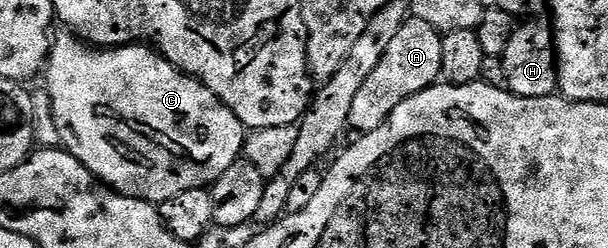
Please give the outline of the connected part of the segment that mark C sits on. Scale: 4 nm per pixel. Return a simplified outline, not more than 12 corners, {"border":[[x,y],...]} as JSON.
{"border":[[50,45],[62,147],[163,203],[247,128],[146,45]]}

